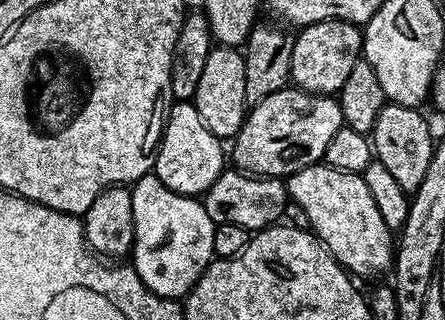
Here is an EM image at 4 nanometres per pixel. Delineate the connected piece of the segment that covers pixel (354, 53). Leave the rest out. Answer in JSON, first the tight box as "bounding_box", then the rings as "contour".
{"bounding_box":[290,19,363,96],"contour":[[[330,19],[304,27],[294,36],[294,40],[290,82],[298,90],[310,91],[313,95],[334,96],[341,85],[345,85],[363,49],[362,30],[344,19]]]}

